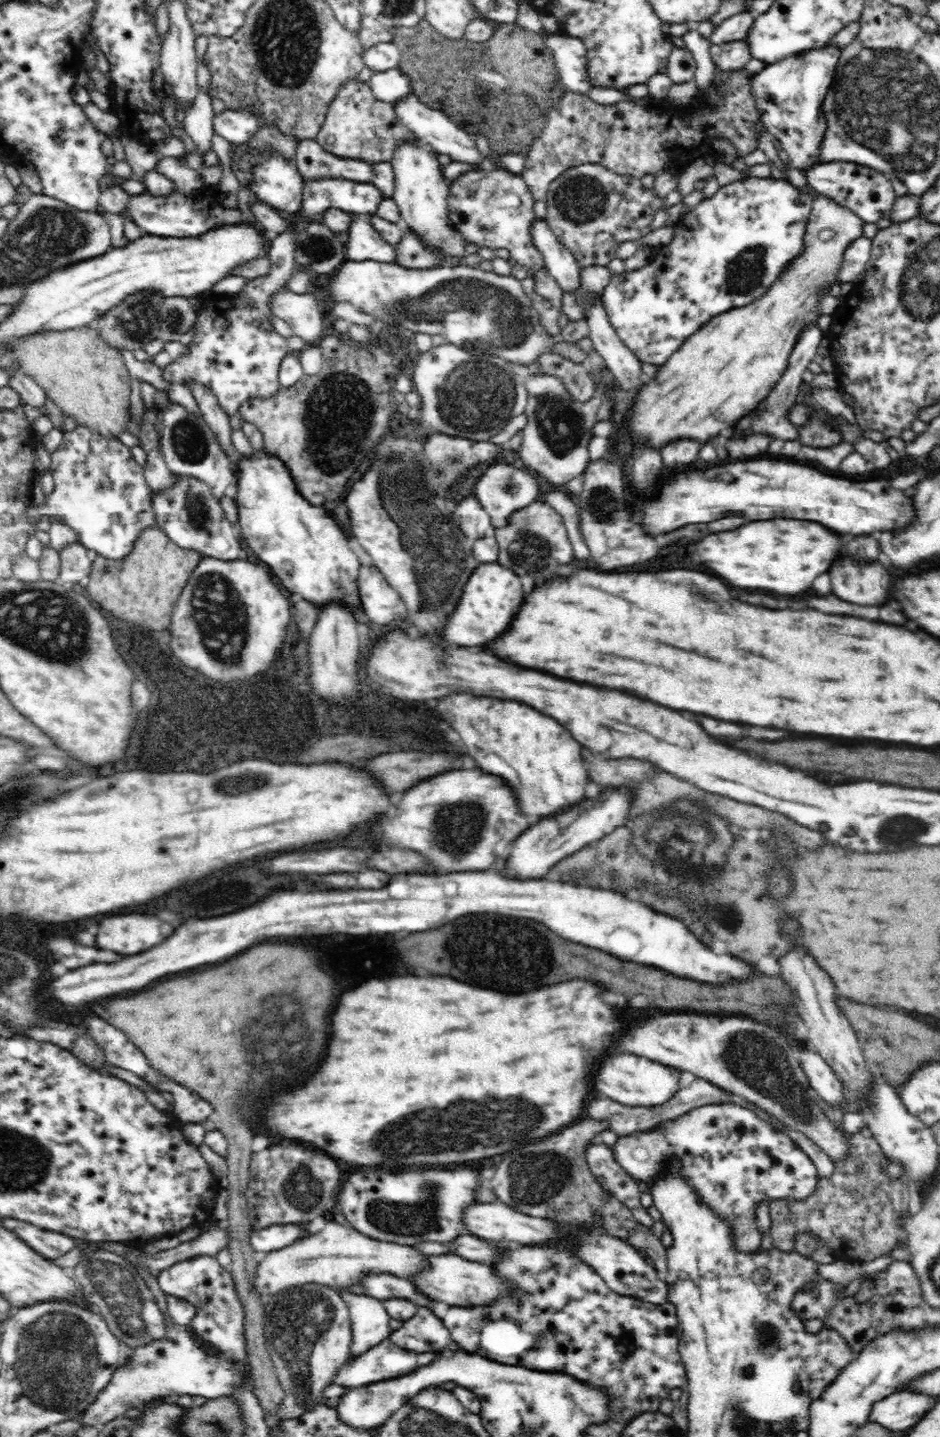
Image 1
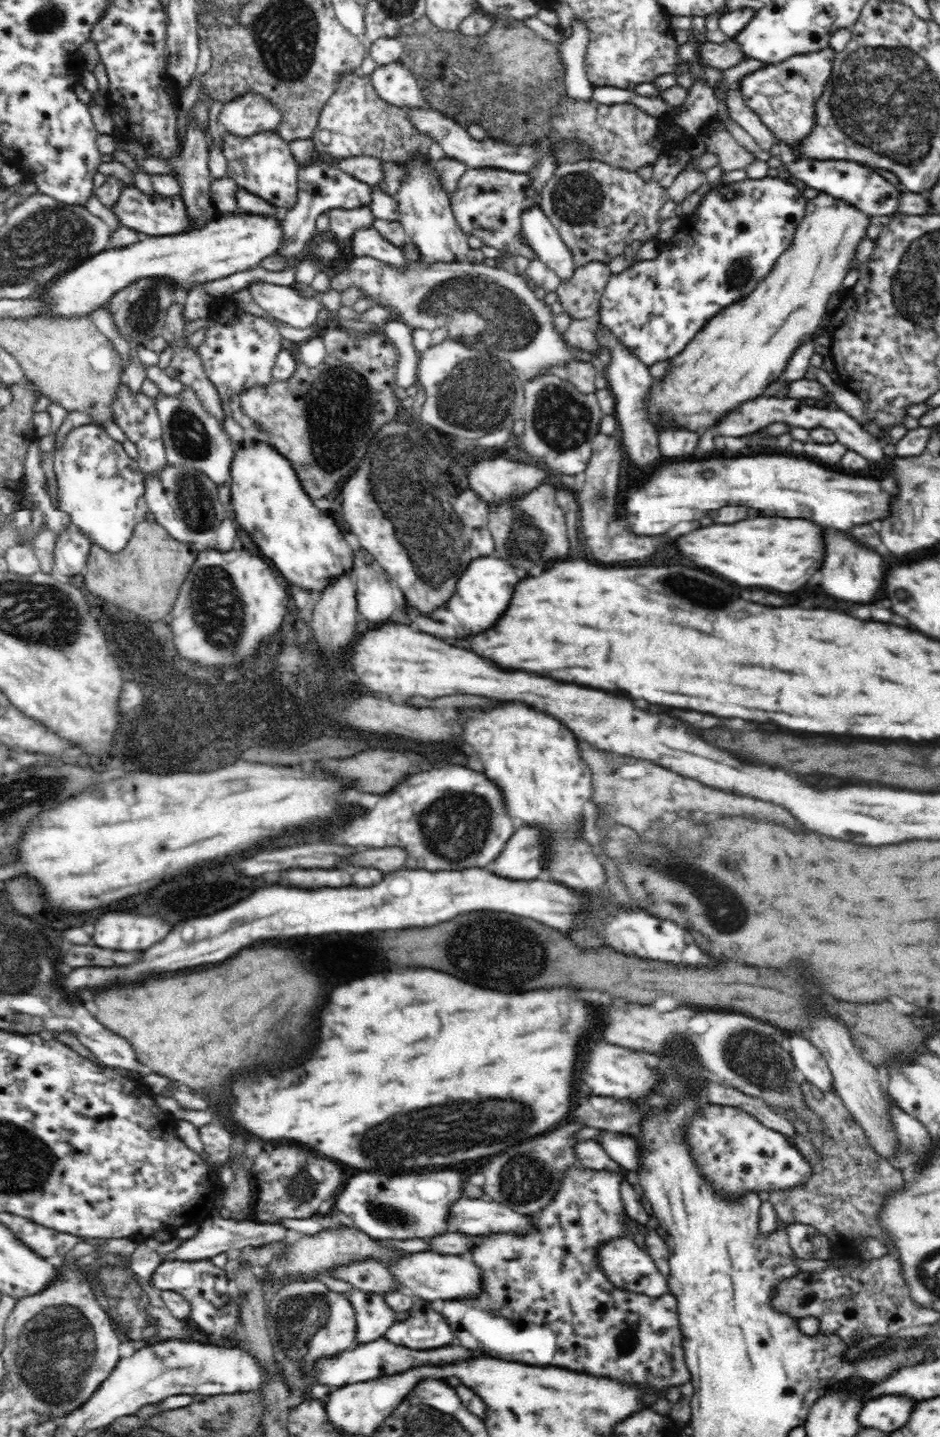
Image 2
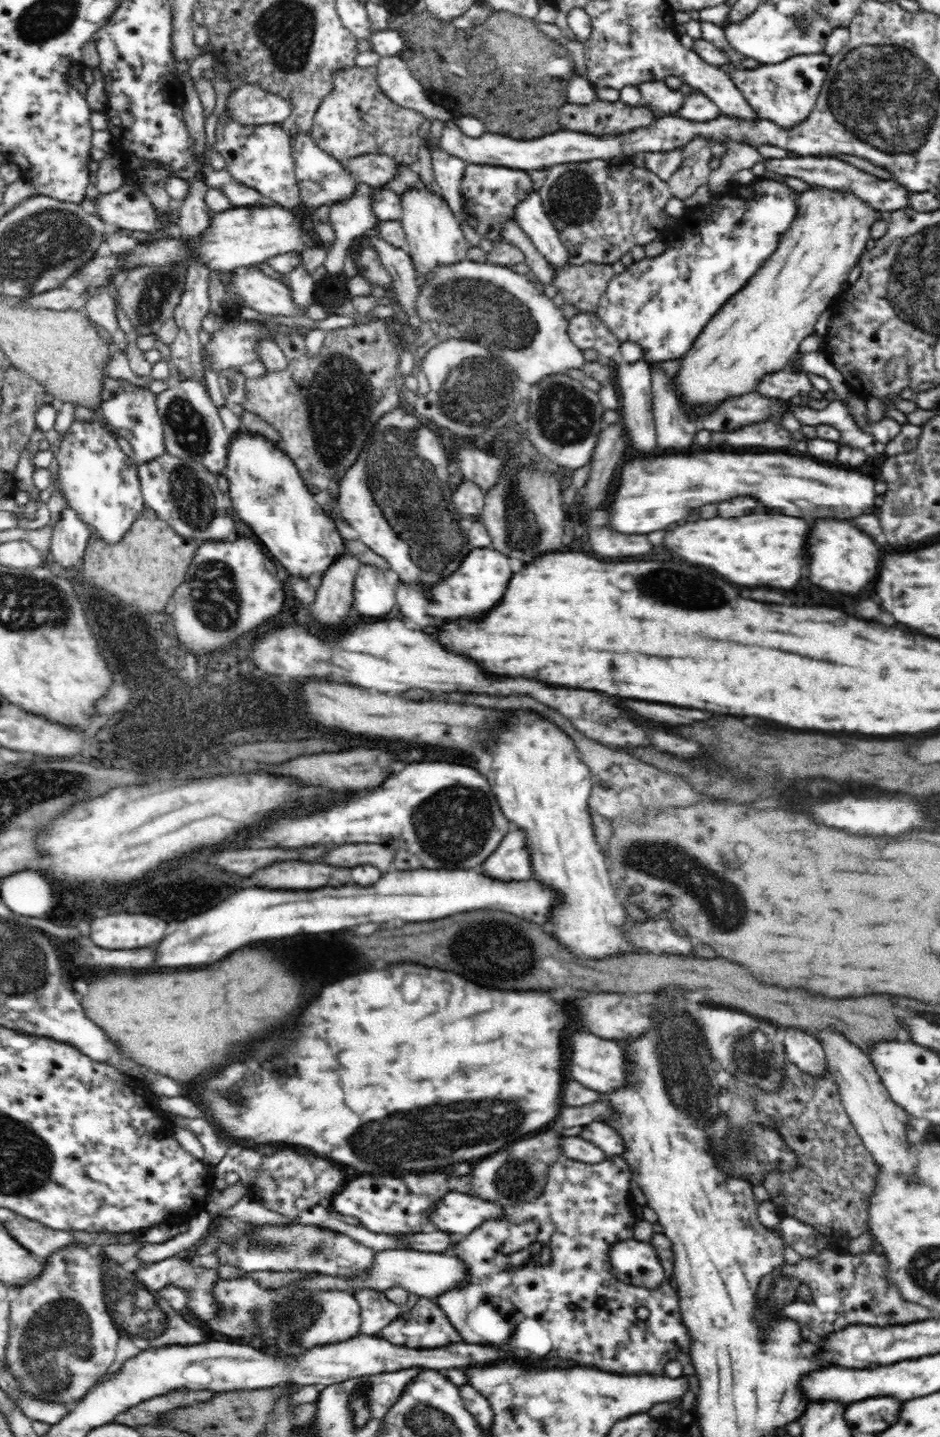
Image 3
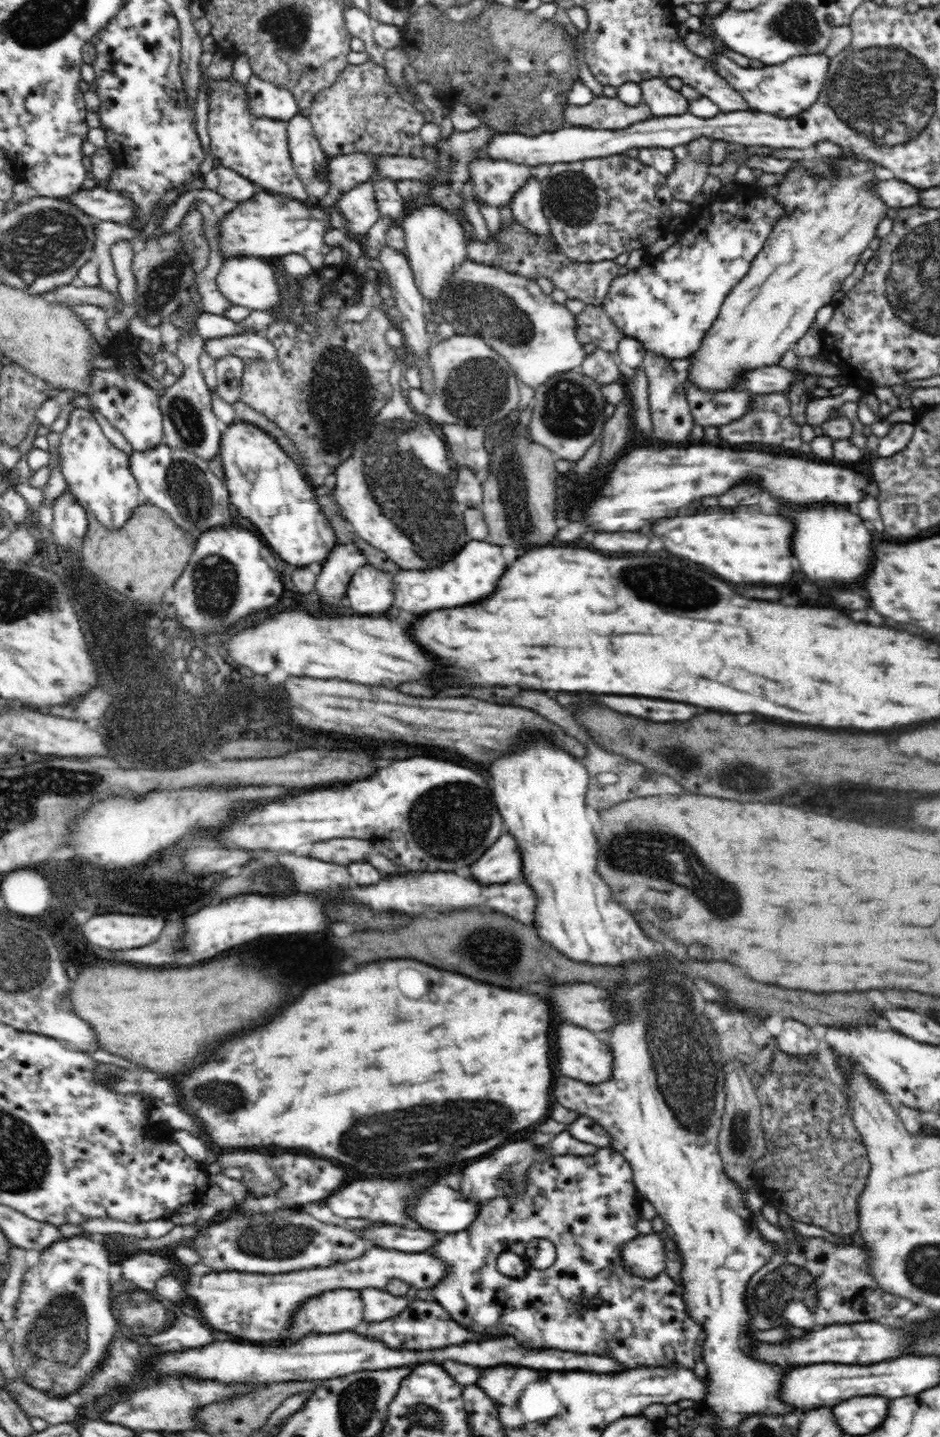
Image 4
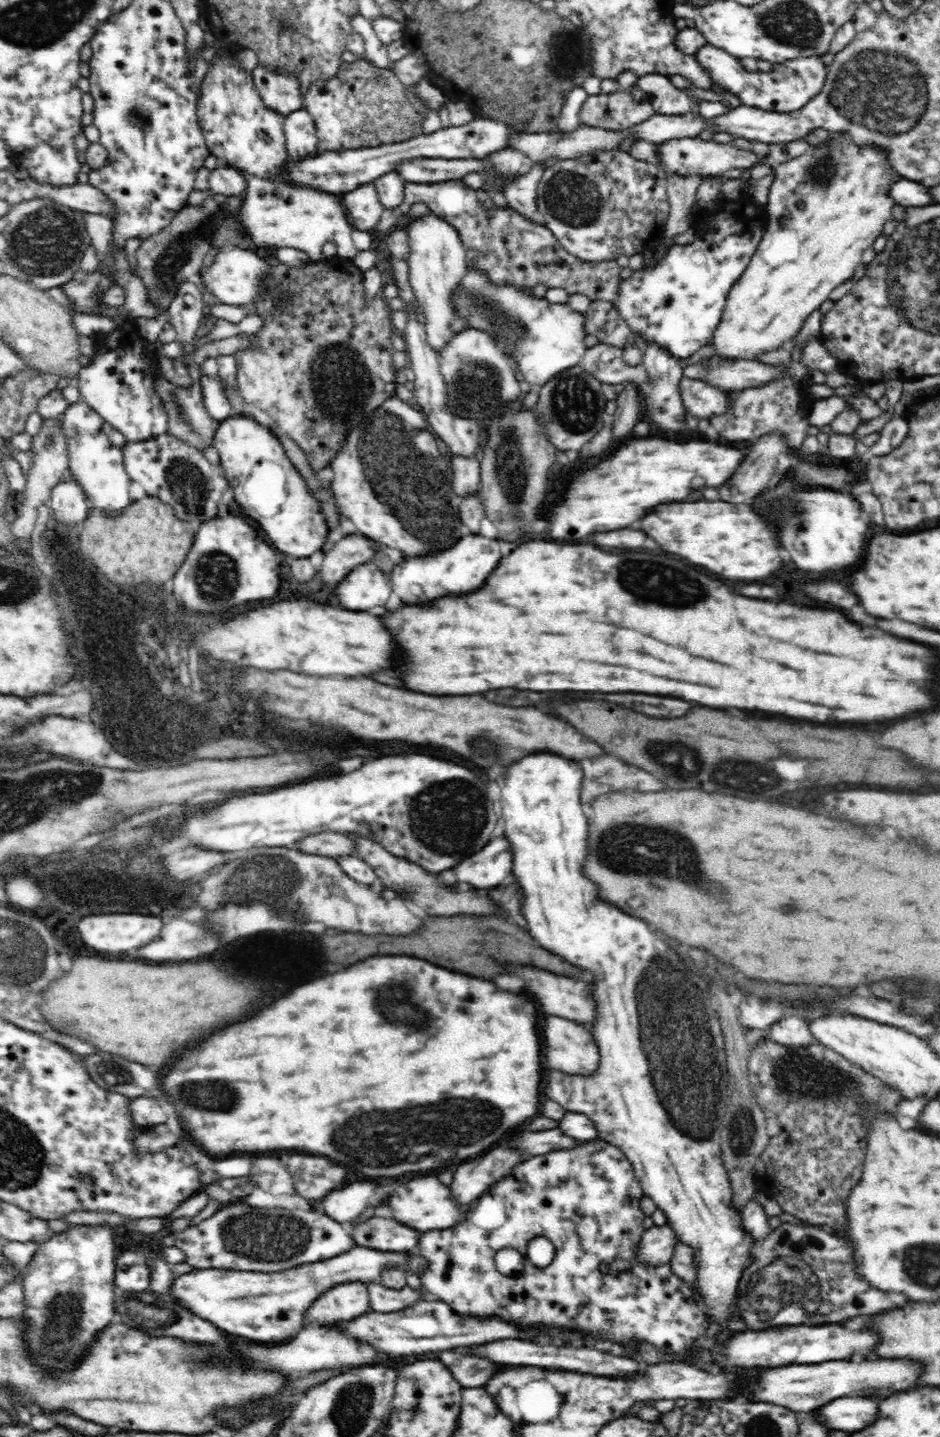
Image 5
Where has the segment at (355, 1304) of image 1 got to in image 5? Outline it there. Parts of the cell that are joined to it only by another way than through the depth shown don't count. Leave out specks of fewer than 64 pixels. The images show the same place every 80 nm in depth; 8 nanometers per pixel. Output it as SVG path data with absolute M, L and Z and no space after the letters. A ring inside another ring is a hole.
M372 1282L367 1285L369 1296L369 1311L376 1313L392 1313L415 1304L422 1299L430 1299L423 1296L420 1288L412 1289L408 1286L402 1286L400 1290L386 1288L381 1282Z

